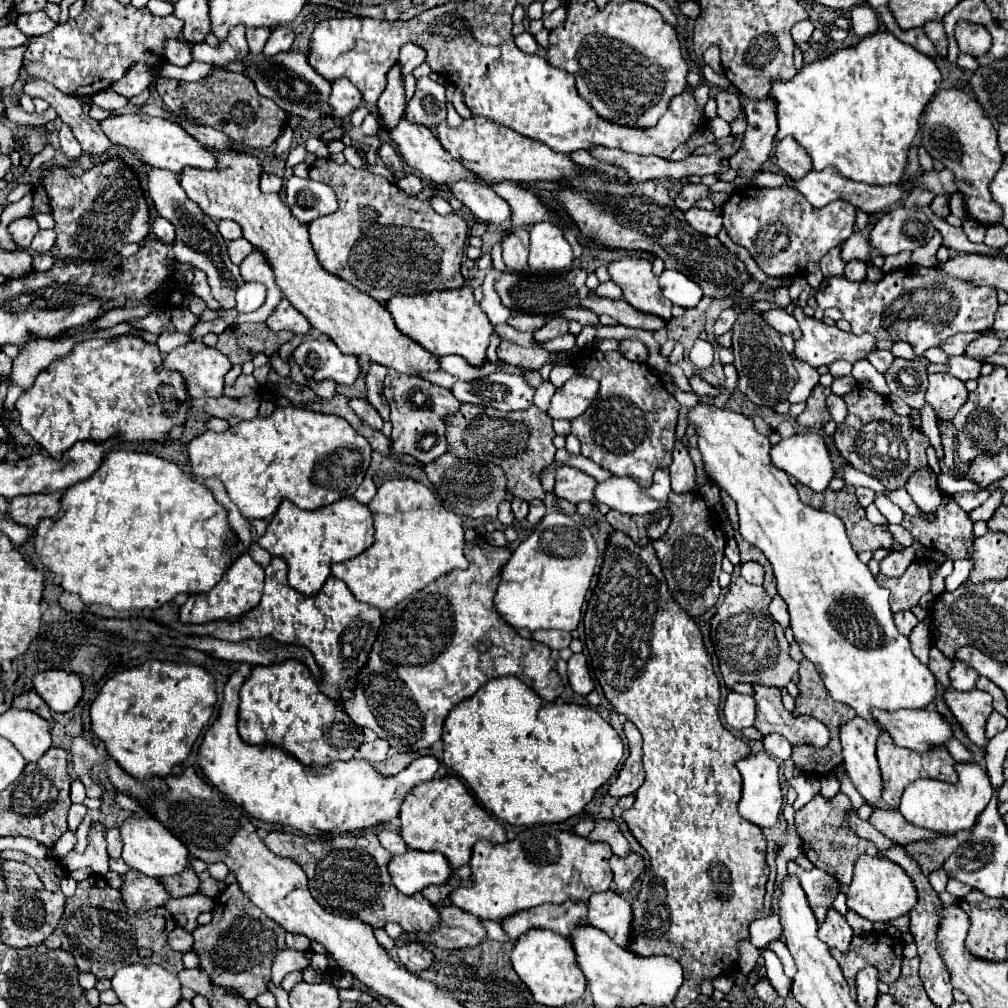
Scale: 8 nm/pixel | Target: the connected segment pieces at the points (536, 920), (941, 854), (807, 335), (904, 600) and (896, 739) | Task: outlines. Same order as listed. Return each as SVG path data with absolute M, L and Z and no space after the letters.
M565 901L561 905L539 905L527 911L519 911L501 923L511 941L517 941L521 933L531 927L551 929L563 937L569 937L573 929L587 925L587 901Z
M973 829L955 833L955 835L943 835L943 837L933 837L933 839L921 839L905 845L905 851L919 861L921 869L929 875L931 871L939 869L943 861L965 841L969 841L973 835Z
M799 307L795 309L793 315L797 317L797 321L799 321L799 325L801 325L801 331L803 331L803 337L797 341L793 355L795 355L797 359L801 359L801 361L807 361L807 363L813 365L813 367L831 365L831 363L837 361L837 359L845 359L845 361L849 361L849 363L855 363L855 361L859 361L859 359L867 359L867 355L877 349L877 339L875 339L871 333L863 333L863 335L855 335L853 331L845 333L845 331L841 331L841 329L835 327L835 325L829 327L829 325L825 325L823 321L817 321L815 317L807 317L807 315L803 313L803 309L799 309Z
M915 559L901 577L877 575L877 583L891 591L889 597L891 611L897 613L913 609L919 603L919 599L925 593L929 593L929 575L931 575L931 565L923 559Z
M899 709L897 713L877 711L877 721L893 737L893 743L917 753L927 753L953 739L953 727L935 709Z

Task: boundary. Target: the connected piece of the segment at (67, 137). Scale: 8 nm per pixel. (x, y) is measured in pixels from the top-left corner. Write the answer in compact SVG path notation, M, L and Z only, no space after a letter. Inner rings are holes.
M63 125L59 129L59 141L61 141L61 151L67 155L67 159L77 159L81 155L81 145L77 143L69 125Z

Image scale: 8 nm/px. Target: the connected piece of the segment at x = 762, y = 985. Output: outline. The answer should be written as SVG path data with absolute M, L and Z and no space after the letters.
M759 975L759 981L755 983L755 993L757 993L757 997L761 1001L767 1001L767 1003L771 1003L771 1001L777 999L777 991L773 989L771 981L767 977L763 977L763 975Z

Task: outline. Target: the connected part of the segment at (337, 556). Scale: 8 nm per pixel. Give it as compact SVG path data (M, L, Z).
M345 497L341 501L335 501L333 505L315 511L303 511L297 509L297 505L283 501L279 511L271 519L265 535L257 543L273 557L285 557L289 565L289 585L297 583L297 591L305 595L315 595L321 591L323 583L331 575L331 563L347 561L359 555L373 543L373 537L375 527L369 507L353 501L353 497Z

